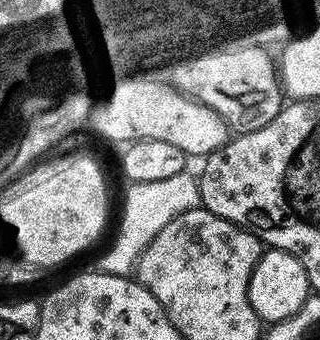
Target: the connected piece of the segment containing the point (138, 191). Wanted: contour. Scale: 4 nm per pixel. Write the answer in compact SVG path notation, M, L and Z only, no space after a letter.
M184 172L168 179L152 182L132 181L123 198L123 219L119 222L119 235L107 250L107 255L97 262L104 274L130 275L136 269L139 257L148 244L177 216L200 205L199 184L196 175Z

